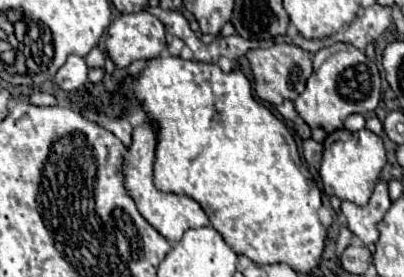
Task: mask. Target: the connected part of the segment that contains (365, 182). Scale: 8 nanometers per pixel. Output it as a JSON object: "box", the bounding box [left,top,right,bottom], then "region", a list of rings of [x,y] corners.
{"box":[320,129,386,205],"region":[[[338,129],[330,133],[324,141],[324,159],[320,167],[324,191],[328,195],[336,195],[338,199],[348,199],[354,201],[356,205],[366,205],[384,165],[386,165],[386,151],[378,135],[374,135],[368,129],[354,133]]]}

